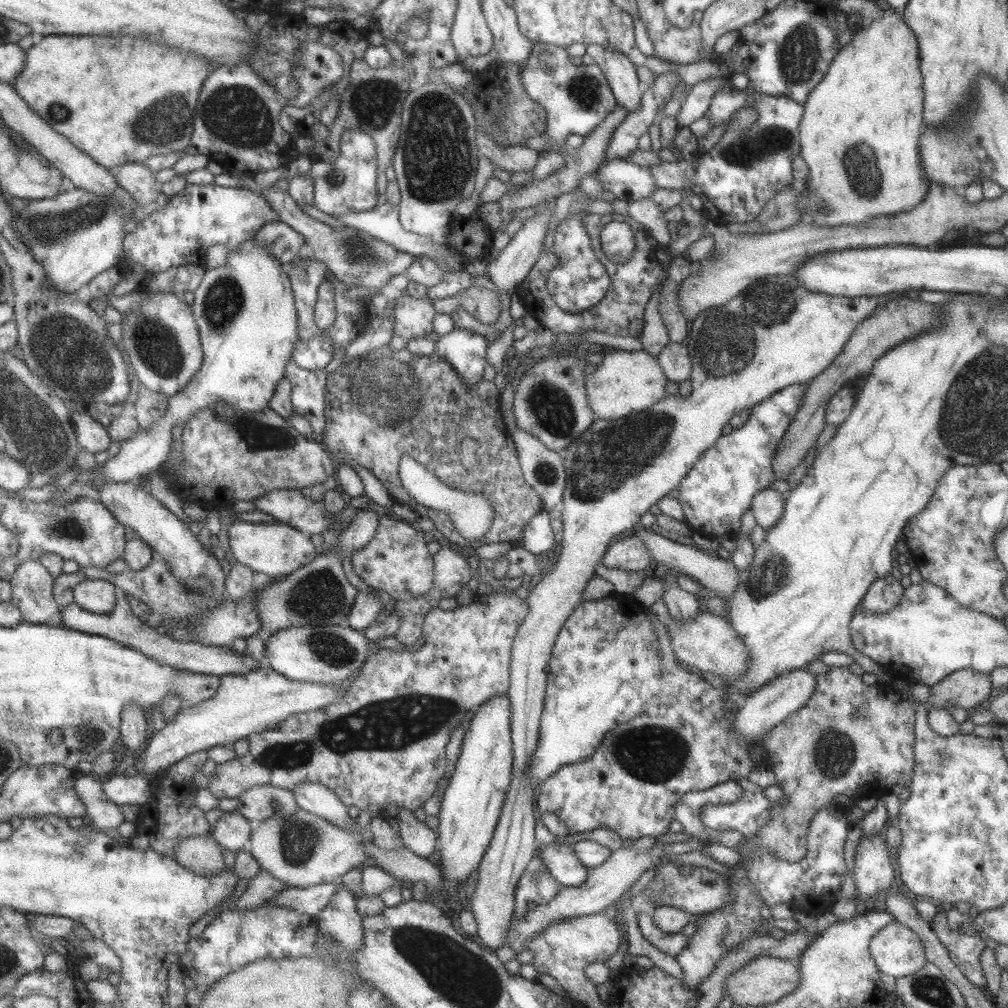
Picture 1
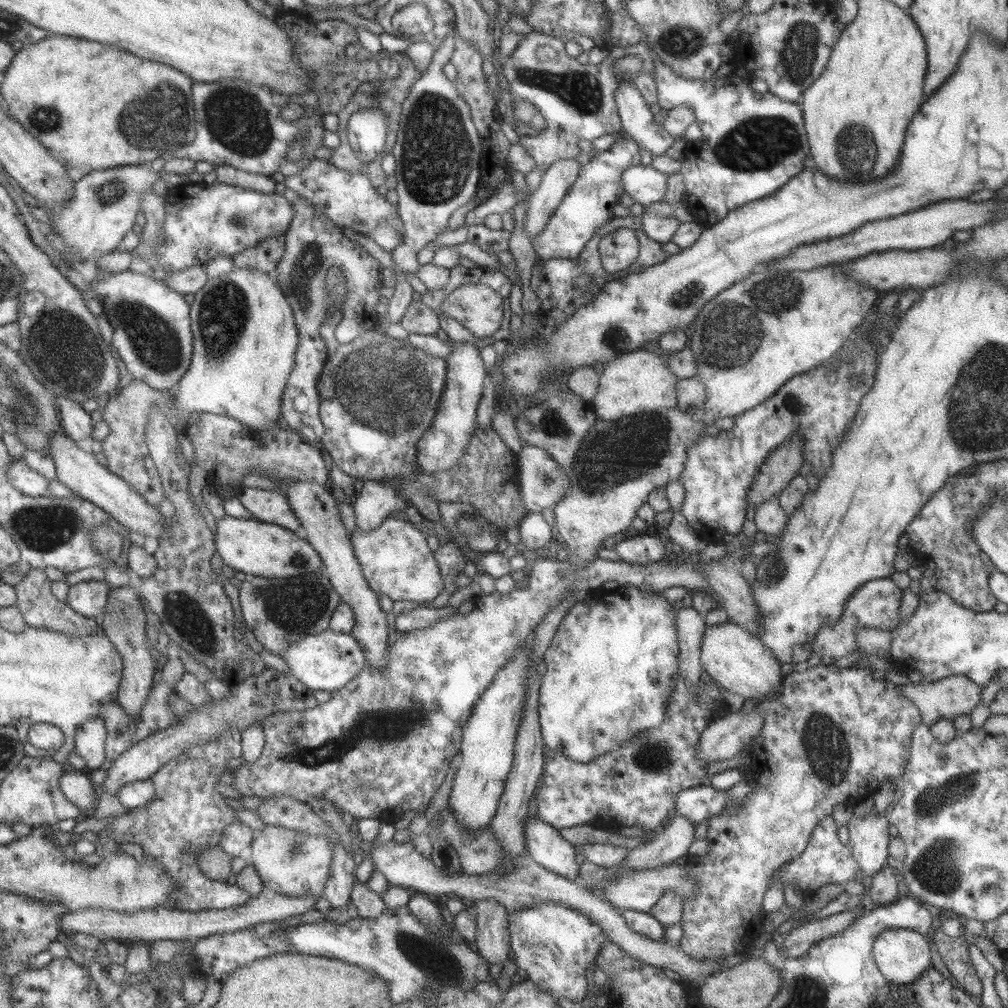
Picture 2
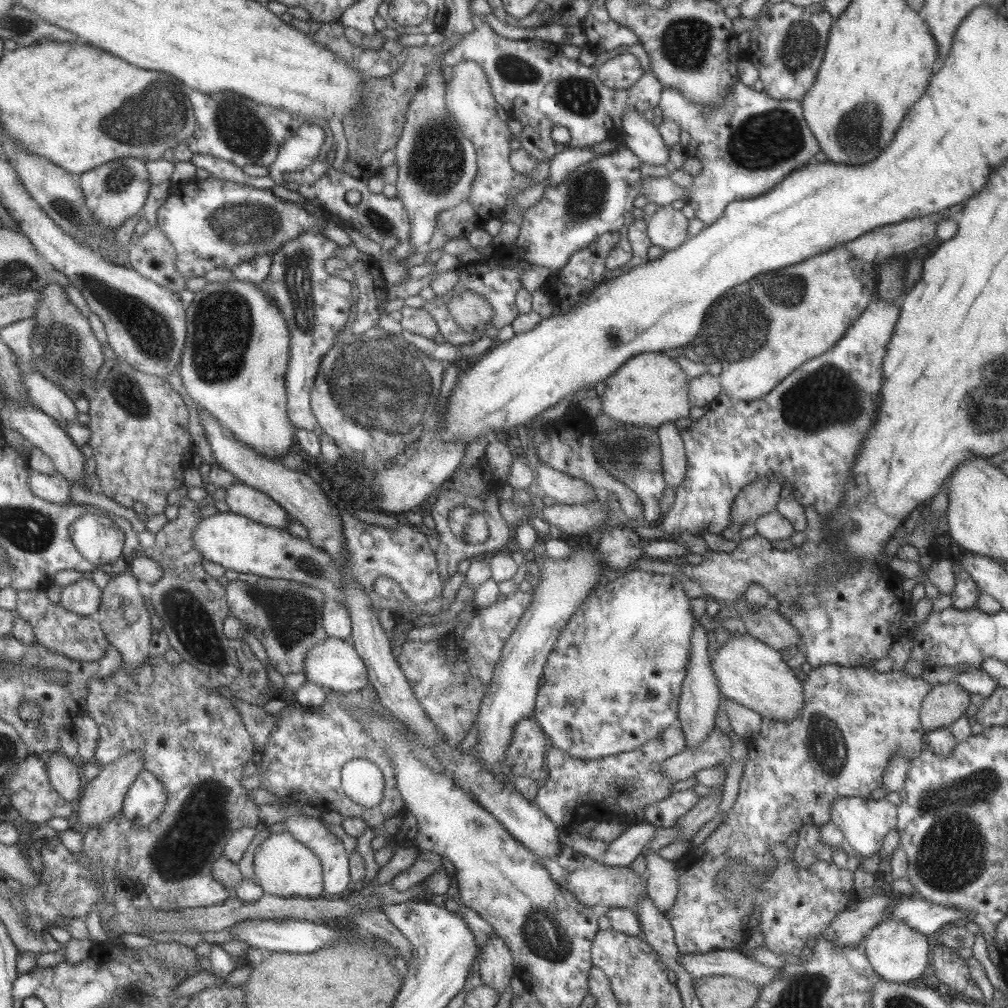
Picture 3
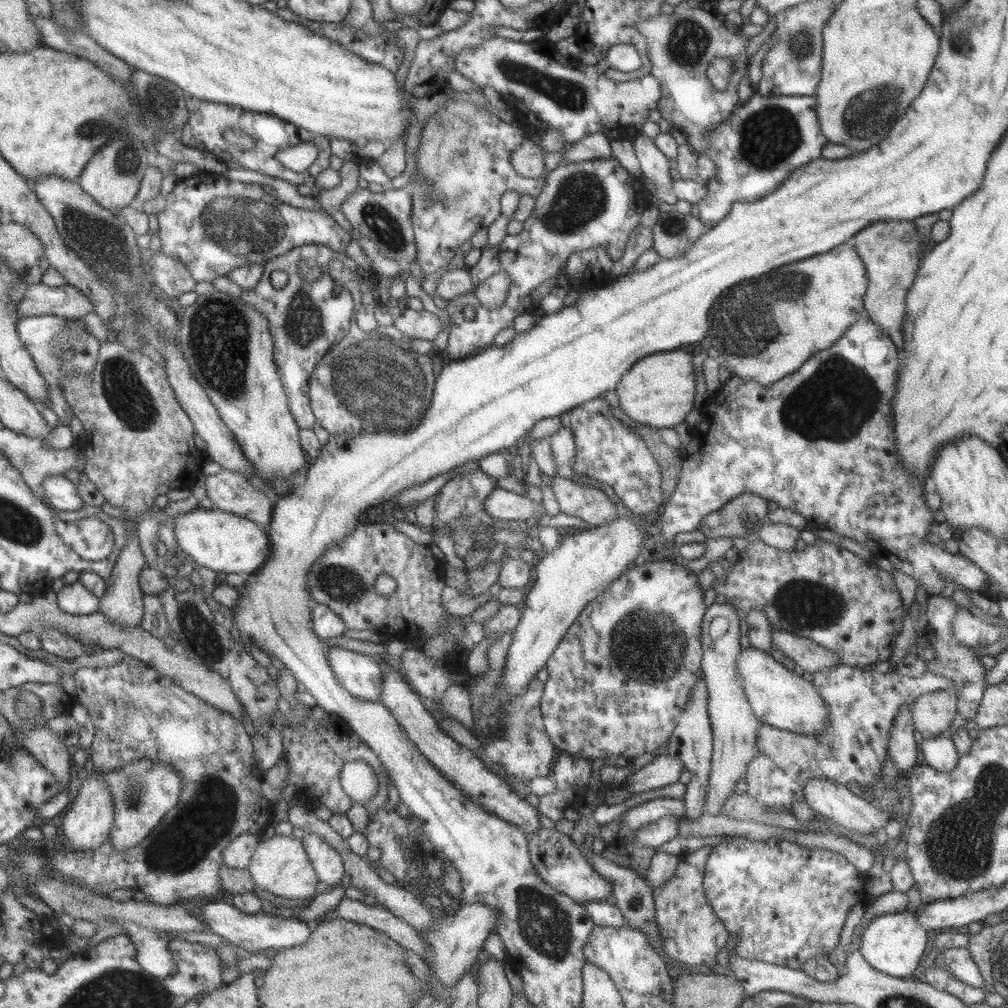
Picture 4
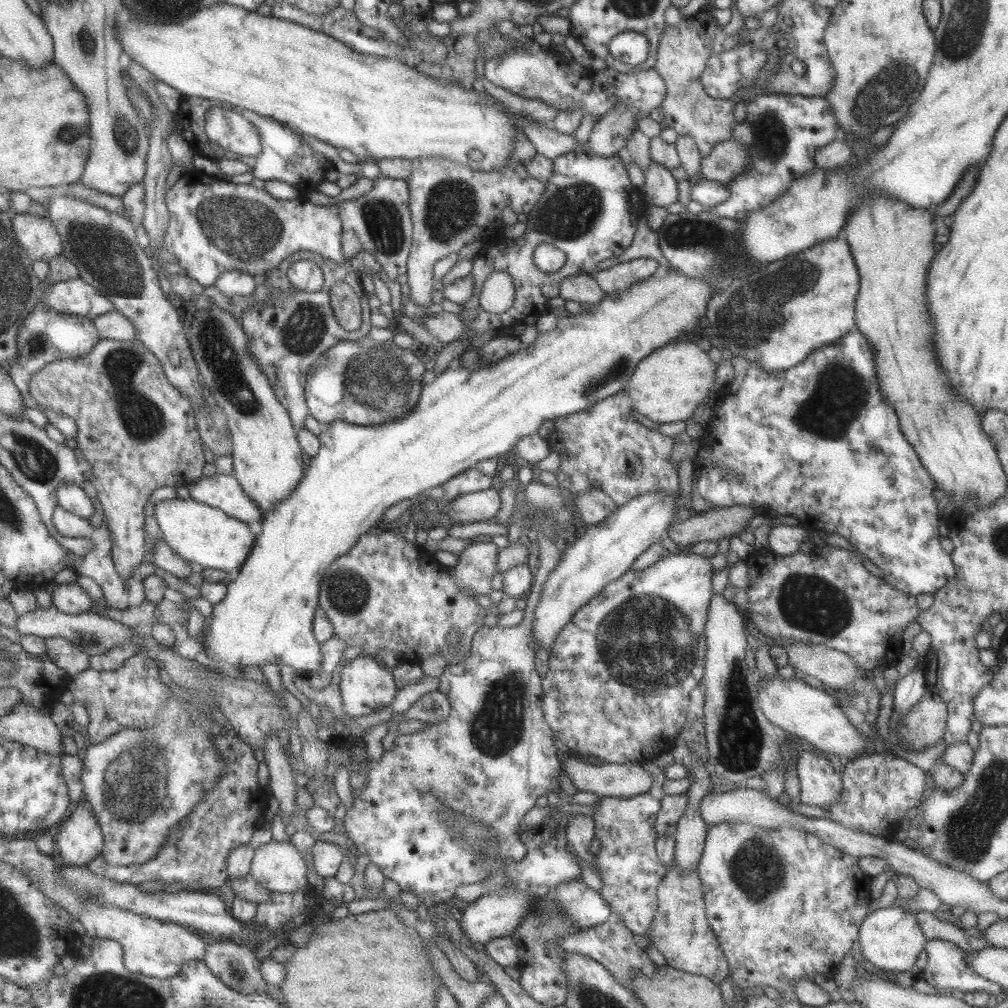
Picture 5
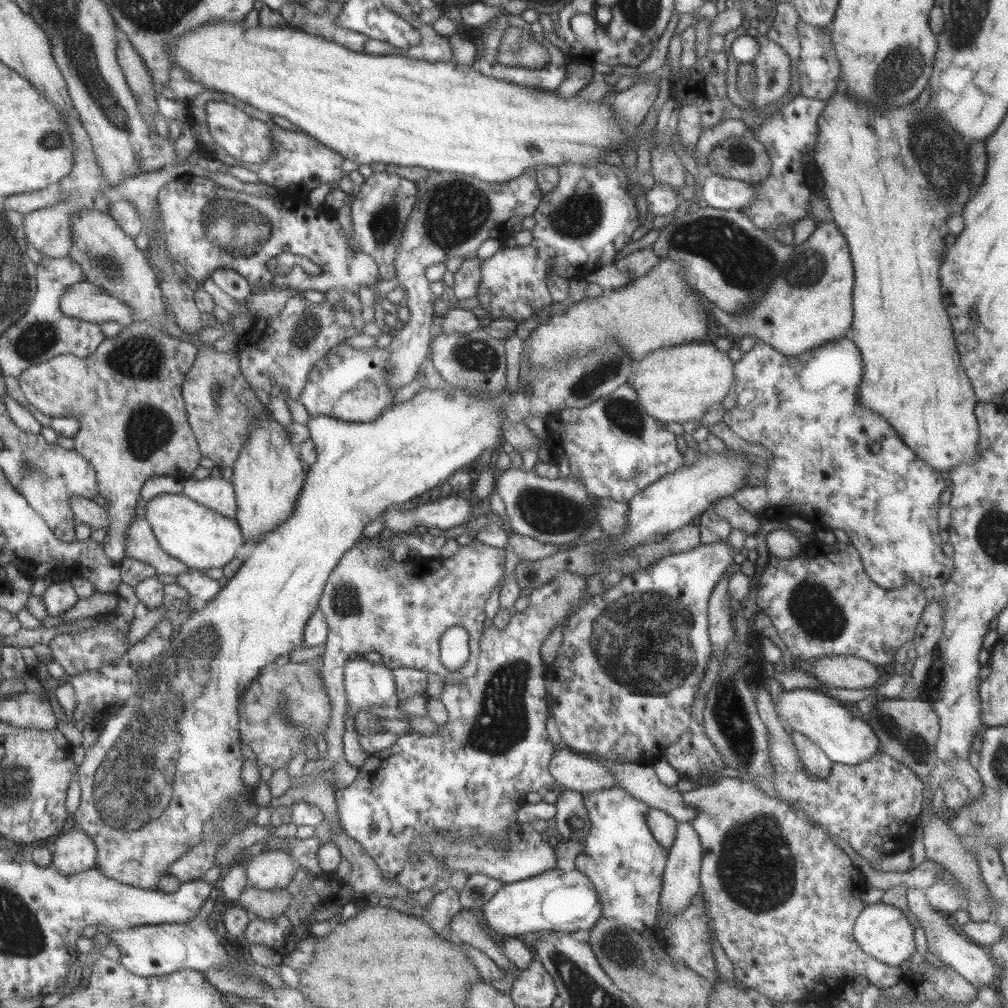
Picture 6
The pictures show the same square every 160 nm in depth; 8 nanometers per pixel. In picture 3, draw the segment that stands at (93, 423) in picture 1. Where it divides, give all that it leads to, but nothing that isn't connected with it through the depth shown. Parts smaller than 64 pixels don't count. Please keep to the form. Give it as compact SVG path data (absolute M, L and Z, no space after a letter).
M35 369L24 374L24 385L30 394L30 400L43 412L49 413L58 421L76 419L77 406L65 390L51 382L48 377Z

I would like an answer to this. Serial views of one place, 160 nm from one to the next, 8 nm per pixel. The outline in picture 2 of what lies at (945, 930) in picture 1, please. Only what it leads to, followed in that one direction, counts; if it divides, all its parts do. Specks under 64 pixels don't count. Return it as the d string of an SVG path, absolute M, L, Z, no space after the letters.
M940 928L932 935L937 954L941 961L944 961L947 971L959 984L959 988L974 999L978 999L982 992L981 982L969 961L968 946L973 944L972 938L967 935L949 938Z

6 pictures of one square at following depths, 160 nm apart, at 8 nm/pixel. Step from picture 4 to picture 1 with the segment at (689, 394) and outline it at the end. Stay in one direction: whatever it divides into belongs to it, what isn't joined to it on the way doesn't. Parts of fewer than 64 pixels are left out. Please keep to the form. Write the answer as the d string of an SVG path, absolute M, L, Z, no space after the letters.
M616 349L600 355L595 370L584 379L588 405L595 418L603 420L618 419L632 412L639 412L659 402L668 394L665 388L666 376L656 357L643 350L625 351Z

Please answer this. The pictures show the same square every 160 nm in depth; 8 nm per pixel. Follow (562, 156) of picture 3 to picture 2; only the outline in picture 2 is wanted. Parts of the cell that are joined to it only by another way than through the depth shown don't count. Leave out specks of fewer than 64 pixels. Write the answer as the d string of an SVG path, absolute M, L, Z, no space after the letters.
M559 159L541 171L540 183L528 197L528 209L523 221L523 230L529 240L545 226L548 216L577 178L580 163L579 159Z

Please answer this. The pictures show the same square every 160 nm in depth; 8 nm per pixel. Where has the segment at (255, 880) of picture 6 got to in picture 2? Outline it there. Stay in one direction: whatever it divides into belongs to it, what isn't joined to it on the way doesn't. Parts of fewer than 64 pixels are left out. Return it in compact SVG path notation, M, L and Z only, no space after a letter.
M265 825L261 832L253 835L250 849L252 867L264 888L272 888L283 896L322 897L332 857L332 846L324 836Z

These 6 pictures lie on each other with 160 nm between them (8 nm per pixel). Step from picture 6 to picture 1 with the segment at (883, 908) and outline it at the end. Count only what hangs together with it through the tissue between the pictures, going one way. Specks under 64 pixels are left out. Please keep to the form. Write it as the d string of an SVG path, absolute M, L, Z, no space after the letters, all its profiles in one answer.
M895 920L870 938L868 949L879 973L895 980L917 972L926 962L920 938Z

